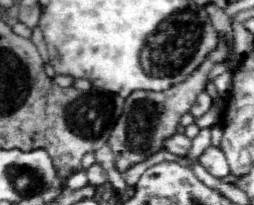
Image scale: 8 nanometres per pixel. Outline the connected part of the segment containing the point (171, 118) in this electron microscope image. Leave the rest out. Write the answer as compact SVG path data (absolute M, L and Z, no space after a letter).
M220 40L218 46L206 56L206 60L184 82L174 84L172 88L162 90L162 92L136 90L126 98L126 106L108 138L108 146L116 154L116 168L120 172L126 172L130 166L144 162L146 158L150 158L152 154L156 154L158 150L164 148L164 140L170 138L172 134L176 134L182 114L186 114L190 110L190 106L196 102L196 96L204 90L212 66L218 62L224 62L230 56L230 52L232 52L230 44Z

